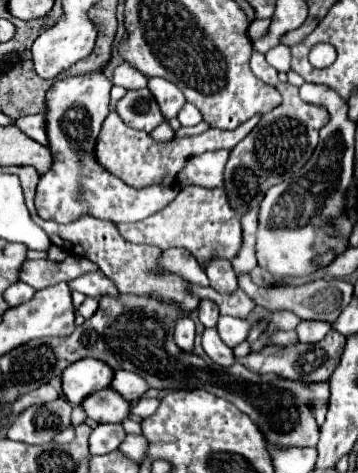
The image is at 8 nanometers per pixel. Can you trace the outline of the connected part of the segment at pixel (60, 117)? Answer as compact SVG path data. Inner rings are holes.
M94 71L78 77L58 79L48 91L46 123L54 163L52 169L42 175L36 191L36 209L46 221L72 223L84 215L106 219L116 225L142 221L164 209L178 195L178 191L166 187L132 189L116 175L104 171L96 161L96 139L106 115L110 113L110 87L112 83L104 77L104 73Z

